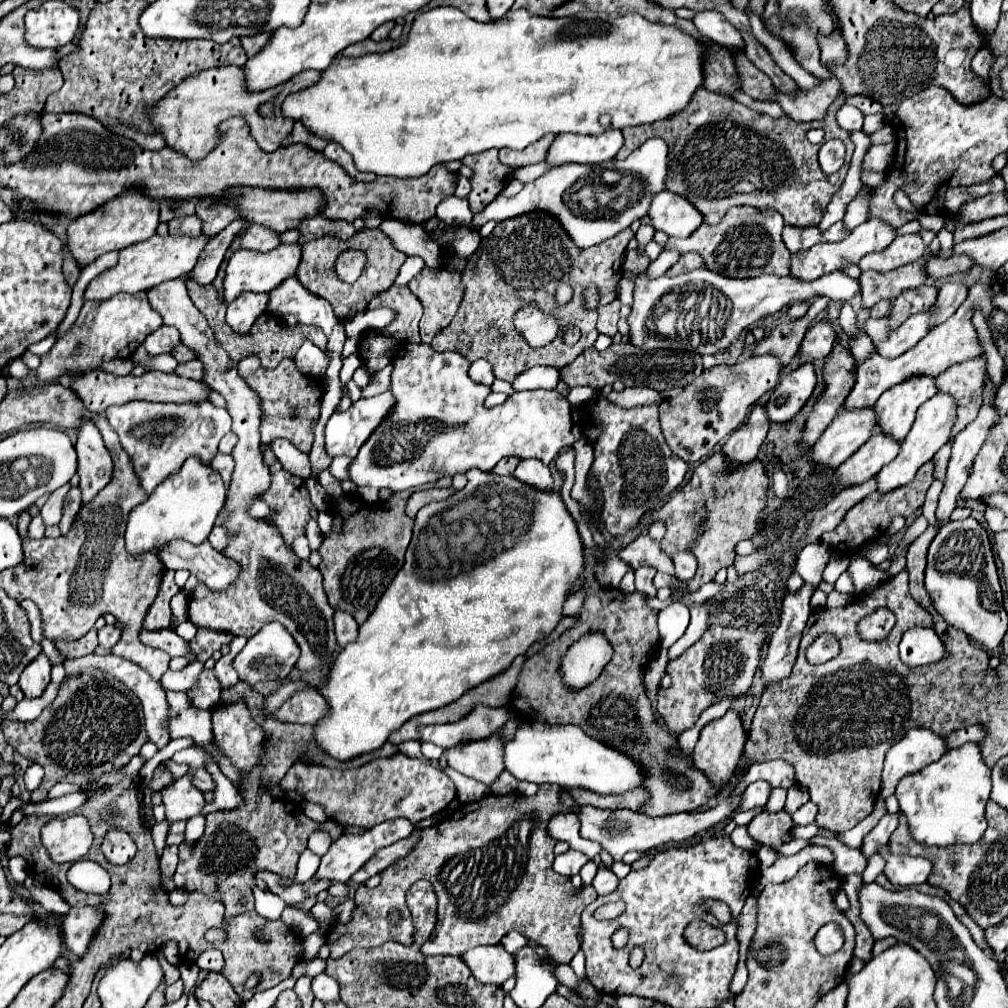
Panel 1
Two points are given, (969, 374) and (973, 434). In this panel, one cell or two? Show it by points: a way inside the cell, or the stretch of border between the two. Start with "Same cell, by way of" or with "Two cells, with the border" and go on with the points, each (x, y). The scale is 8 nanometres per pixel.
Two cells, with the border (954, 438), (978, 416), (982, 408), (987, 378)

